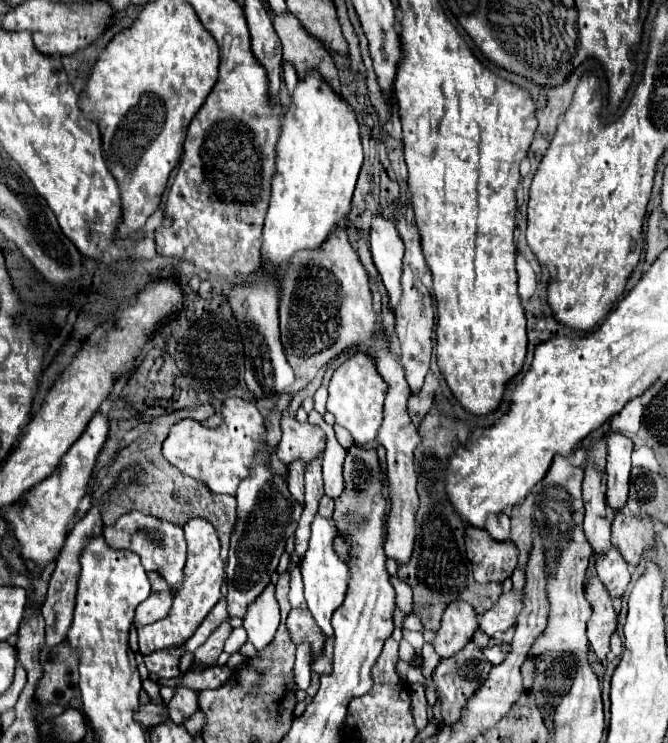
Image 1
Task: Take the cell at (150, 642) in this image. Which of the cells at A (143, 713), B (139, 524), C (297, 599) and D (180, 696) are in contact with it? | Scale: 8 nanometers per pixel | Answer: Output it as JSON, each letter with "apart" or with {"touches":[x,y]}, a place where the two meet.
{"A":"apart","B":{"touches":[186,559]},"C":"apart","D":"apart"}

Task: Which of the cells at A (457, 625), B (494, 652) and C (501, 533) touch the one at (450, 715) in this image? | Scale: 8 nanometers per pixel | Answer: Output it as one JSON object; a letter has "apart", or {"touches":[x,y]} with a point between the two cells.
{"A":{"touches":[457,651]},"B":{"touches":[486,657]},"C":"apart"}

